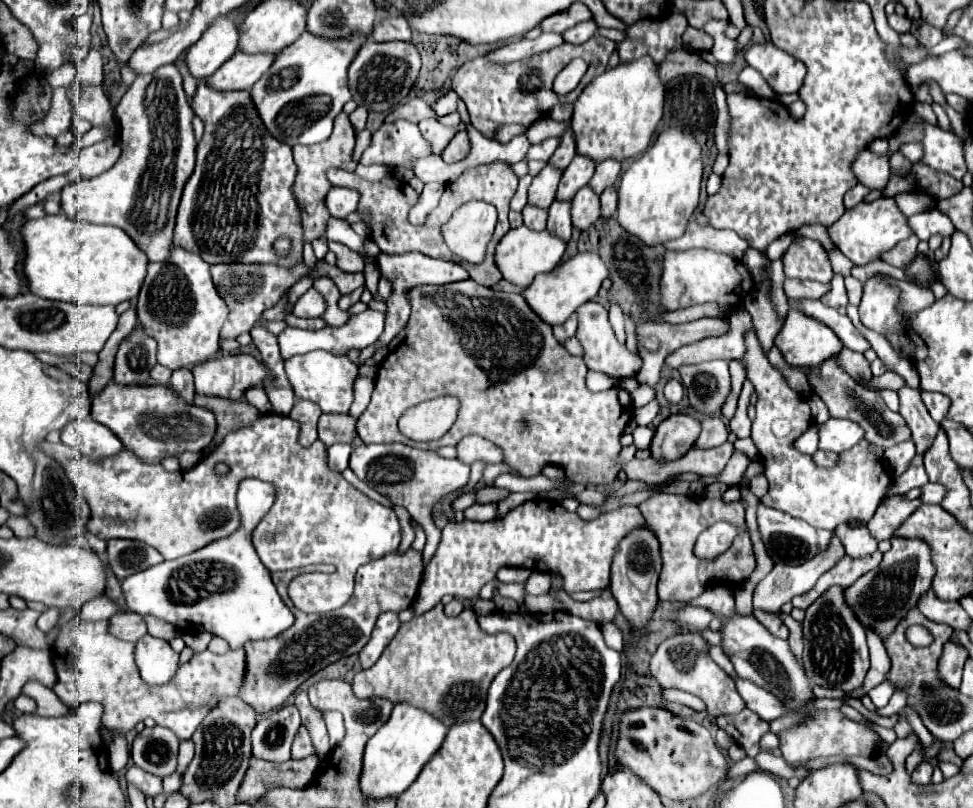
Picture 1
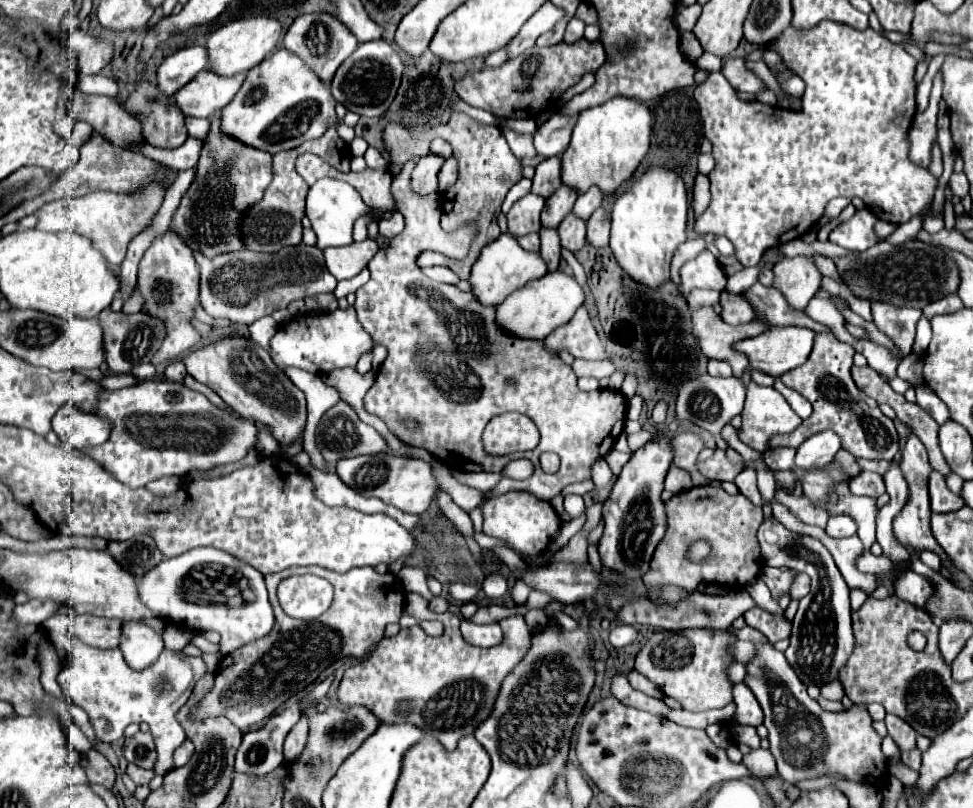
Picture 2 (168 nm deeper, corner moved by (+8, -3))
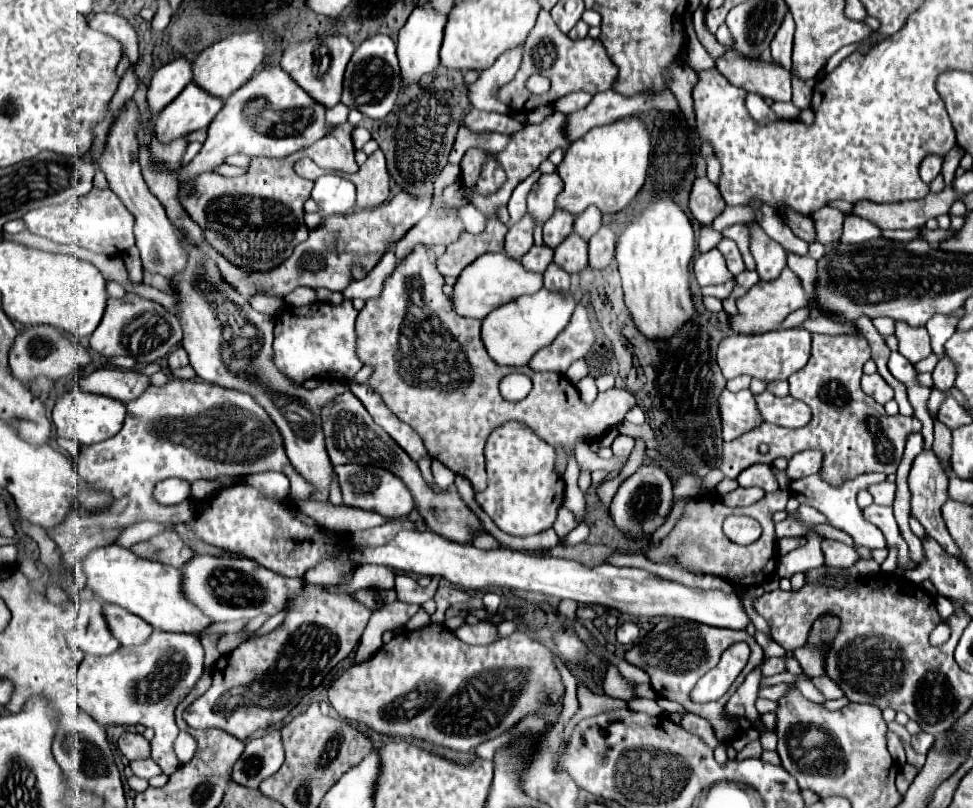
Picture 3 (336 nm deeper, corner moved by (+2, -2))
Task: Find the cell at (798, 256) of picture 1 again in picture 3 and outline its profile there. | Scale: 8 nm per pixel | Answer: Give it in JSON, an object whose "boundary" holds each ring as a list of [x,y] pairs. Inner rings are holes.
{"boundary":[[[783,268],[779,278],[771,280],[771,282],[759,282],[751,290],[747,290],[747,294],[743,294],[743,298],[739,298],[737,314],[729,316],[729,326],[737,334],[771,332],[785,320],[787,314],[791,314],[793,310],[803,308],[803,306],[807,306],[807,296],[801,286],[801,280],[789,268]]]}

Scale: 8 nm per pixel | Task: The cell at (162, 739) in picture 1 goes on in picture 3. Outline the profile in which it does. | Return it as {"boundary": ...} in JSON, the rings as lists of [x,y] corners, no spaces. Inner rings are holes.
{"boundary":[[[123,732],[119,736],[117,748],[121,750],[121,754],[127,760],[141,760],[141,758],[149,758],[149,742],[137,734],[137,732]]]}

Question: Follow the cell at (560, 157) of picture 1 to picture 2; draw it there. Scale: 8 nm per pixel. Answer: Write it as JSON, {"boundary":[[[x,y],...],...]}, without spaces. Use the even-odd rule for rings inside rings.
{"boundary":[[[549,157],[535,167],[533,177],[533,193],[541,197],[549,197],[561,185],[561,159]]]}

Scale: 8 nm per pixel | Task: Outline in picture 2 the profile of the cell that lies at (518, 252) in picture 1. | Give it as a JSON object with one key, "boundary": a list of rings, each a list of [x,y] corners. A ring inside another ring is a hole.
{"boundary":[[[503,233],[499,239],[495,239],[493,243],[485,245],[477,263],[473,265],[473,273],[471,273],[471,283],[473,283],[473,295],[481,301],[481,303],[489,303],[489,305],[499,305],[503,303],[513,291],[521,289],[527,281],[531,279],[539,279],[547,273],[547,263],[543,261],[543,257],[535,251],[525,251],[517,239],[513,239],[511,235]]]}

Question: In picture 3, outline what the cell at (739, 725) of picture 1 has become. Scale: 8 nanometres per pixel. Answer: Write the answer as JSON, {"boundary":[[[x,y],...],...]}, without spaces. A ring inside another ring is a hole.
{"boundary":[[[755,740],[755,742],[749,742],[749,744],[737,754],[737,760],[745,760],[745,758],[761,758],[761,752],[763,752],[763,748],[761,748],[759,740]]]}

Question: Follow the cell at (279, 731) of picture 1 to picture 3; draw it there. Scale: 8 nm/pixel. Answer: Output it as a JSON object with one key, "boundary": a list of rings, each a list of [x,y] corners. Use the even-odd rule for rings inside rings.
{"boundary":[[[269,730],[263,738],[249,740],[243,756],[235,762],[231,780],[245,788],[259,788],[259,784],[275,774],[283,764],[285,752],[279,730]]]}

